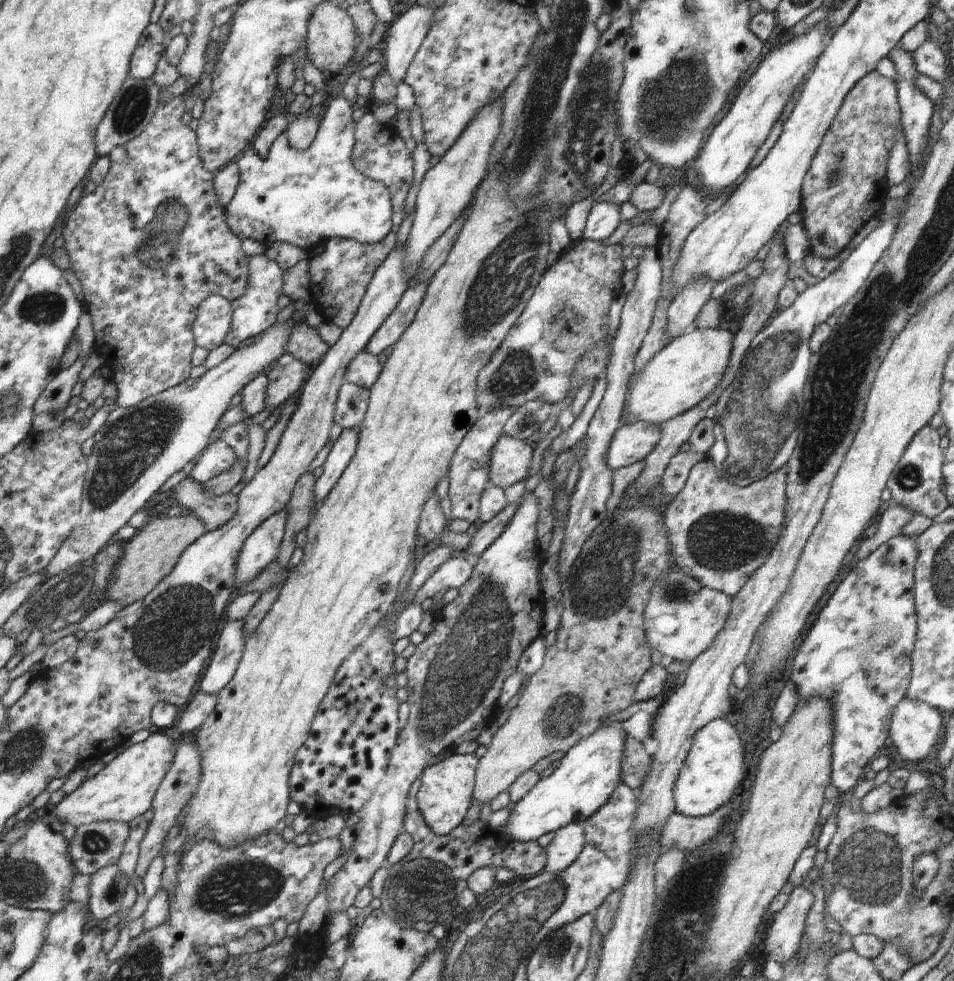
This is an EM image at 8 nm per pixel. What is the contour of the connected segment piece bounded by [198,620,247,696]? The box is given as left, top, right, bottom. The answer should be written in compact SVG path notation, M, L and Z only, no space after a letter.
M225 620L219 632L208 668L201 677L199 691L210 696L218 694L230 683L242 659L247 638L242 634L242 621Z

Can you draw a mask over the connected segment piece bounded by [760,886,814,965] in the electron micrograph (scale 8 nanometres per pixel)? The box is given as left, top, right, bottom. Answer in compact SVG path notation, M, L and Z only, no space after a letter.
M798 886L790 894L790 900L773 917L764 932L760 951L781 965L792 960L799 952L804 934L804 924L812 909L814 896L808 888Z

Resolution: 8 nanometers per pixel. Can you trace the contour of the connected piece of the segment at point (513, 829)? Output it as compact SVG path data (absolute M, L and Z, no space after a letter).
M614 720L606 726L601 725L590 738L584 738L576 746L570 748L566 756L560 760L560 766L548 778L540 778L521 800L513 804L509 819L504 824L504 834L518 842L530 842L549 832L556 832L568 826L570 822L584 824L586 818L590 818L596 810L600 810L600 806L604 806L604 802L612 796L612 792L616 790L621 780L624 742L626 742L624 736L627 732L622 724L623 722Z

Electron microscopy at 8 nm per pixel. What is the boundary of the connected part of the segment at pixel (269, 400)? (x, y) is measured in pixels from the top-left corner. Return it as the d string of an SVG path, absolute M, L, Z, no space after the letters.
M289 353L282 354L268 372L268 388L266 388L266 410L272 413L288 398L301 392L308 380L311 367L300 362Z

